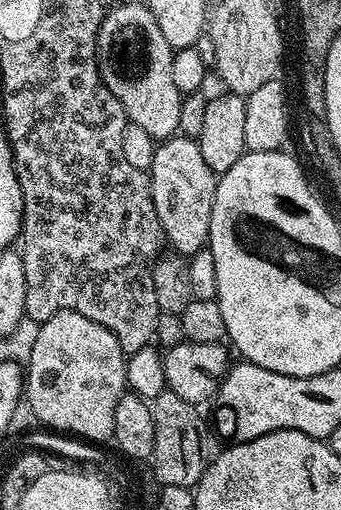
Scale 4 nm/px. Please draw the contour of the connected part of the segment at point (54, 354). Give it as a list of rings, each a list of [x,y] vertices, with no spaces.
[[[61,310],[56,312],[47,322],[39,325],[39,332],[36,335],[36,342],[32,345],[31,356],[29,361],[25,363],[24,372],[24,402],[30,410],[35,414],[37,421],[42,426],[48,422],[52,423],[52,427],[57,431],[59,426],[64,427],[62,432],[66,436],[77,436],[79,439],[87,440],[91,438],[94,442],[109,443],[114,436],[114,421],[116,420],[116,404],[121,400],[123,394],[127,393],[128,387],[126,382],[126,361],[127,355],[122,353],[122,345],[116,340],[116,336],[112,336],[112,332],[108,332],[108,328],[104,328],[104,324],[96,324],[96,320],[88,320],[88,316],[80,316],[80,312],[72,312],[71,310]]]

